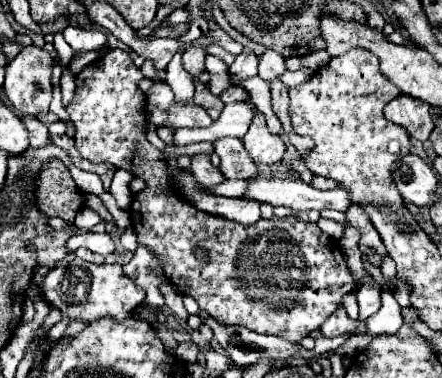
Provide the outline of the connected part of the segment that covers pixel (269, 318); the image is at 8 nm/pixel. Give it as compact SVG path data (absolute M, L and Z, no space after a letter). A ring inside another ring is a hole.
M120 48L110 50L104 58L88 64L76 76L76 94L68 106L70 120L76 124L76 148L82 158L90 162L108 162L116 168L130 172L134 178L142 178L146 188L138 192L138 204L130 208L132 228L138 234L138 242L152 248L158 256L164 258L166 274L172 284L186 296L192 296L202 310L214 316L220 324L238 324L258 334L284 336L288 342L298 344L304 336L316 330L342 302L340 296L354 290L354 278L344 260L344 254L334 238L324 234L318 224L296 220L294 216L286 218L260 218L252 224L250 230L244 224L234 224L224 216L210 216L192 204L188 204L178 192L168 174L168 162L164 160L162 150L154 148L146 140L146 94L138 88L142 80L140 68L134 66L130 54ZM194 246L202 246L210 252L210 264L202 264L194 258Z

